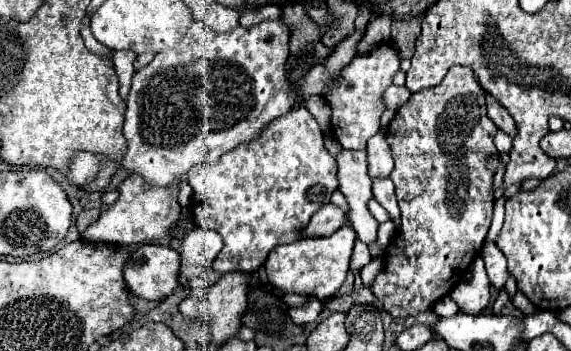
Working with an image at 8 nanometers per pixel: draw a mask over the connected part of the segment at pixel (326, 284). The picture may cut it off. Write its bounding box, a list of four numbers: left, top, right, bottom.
[264,226,356,300]

